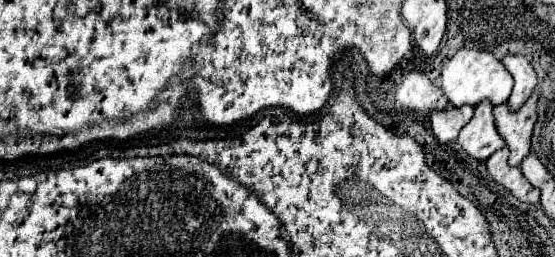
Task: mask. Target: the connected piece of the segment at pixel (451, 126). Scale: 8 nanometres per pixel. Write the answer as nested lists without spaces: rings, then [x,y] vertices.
[[[469,104],[459,106],[459,108],[447,106],[445,110],[431,110],[429,112],[435,138],[441,144],[447,144],[447,142],[455,140],[459,130],[471,120],[471,116],[473,116],[473,106],[469,106]]]

